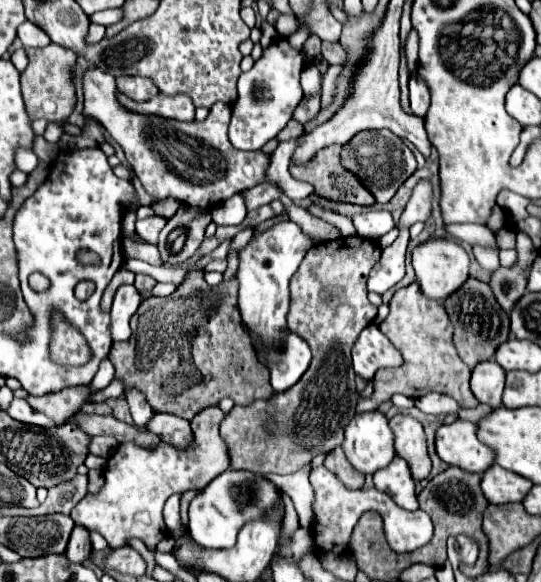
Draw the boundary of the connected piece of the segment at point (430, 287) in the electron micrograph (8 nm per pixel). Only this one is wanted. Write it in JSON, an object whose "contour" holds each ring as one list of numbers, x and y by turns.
{"contour":[[429,238,415,246,413,250,413,268,417,274,417,282,421,284,421,290,425,296,443,302,445,296,451,296,463,280,469,276,469,256,463,250,463,246,449,238]]}

